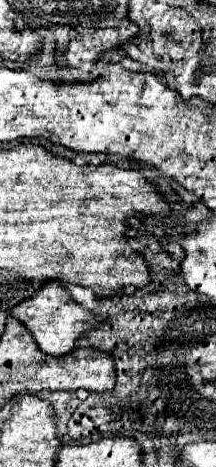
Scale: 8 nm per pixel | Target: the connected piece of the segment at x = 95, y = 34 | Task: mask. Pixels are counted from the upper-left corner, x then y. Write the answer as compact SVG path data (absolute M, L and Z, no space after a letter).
M123 20L117 28L91 30L87 34L83 34L81 38L69 40L67 50L65 50L65 60L73 68L89 72L101 52L105 52L107 48L115 48L123 40L133 38L135 32L137 32L137 28L129 20Z

